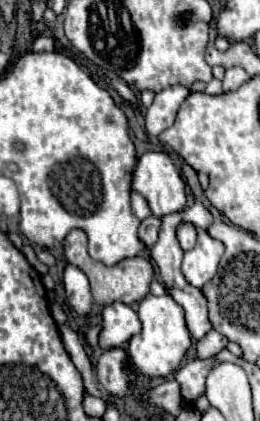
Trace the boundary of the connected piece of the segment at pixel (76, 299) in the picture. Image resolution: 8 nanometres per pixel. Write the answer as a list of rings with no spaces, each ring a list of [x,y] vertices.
[[[66,265],[64,269],[64,287],[66,287],[66,297],[68,303],[74,311],[80,315],[88,315],[92,309],[92,295],[90,295],[90,285],[88,277],[74,265]]]

